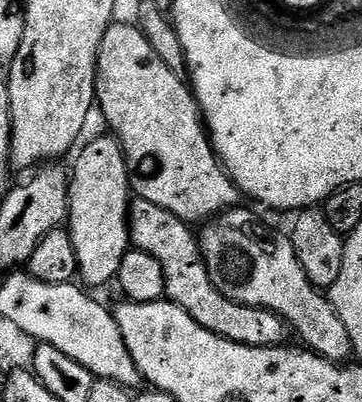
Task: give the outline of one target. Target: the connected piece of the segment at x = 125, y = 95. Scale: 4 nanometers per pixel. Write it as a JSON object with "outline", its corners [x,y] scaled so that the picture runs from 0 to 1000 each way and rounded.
{"outline":[[[329,60],[301,65],[290,97],[279,97],[262,179],[262,249],[271,279],[285,279],[287,296],[307,308],[304,328],[340,371],[370,488],[387,500],[434,505],[434,515],[456,515],[456,525],[519,555],[569,555],[608,530],[652,517],[666,500],[660,468],[641,455],[638,438],[583,363],[550,256],[525,209],[456,167],[434,127],[412,117],[412,97],[381,60]]]}

